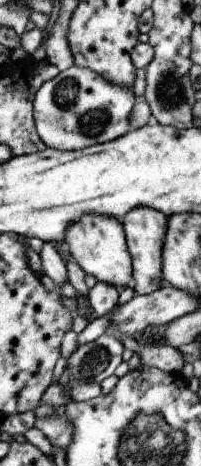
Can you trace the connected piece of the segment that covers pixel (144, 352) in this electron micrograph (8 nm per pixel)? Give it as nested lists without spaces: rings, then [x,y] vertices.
[[[123,337],[120,341],[124,347],[133,349],[141,358],[142,365],[153,367],[169,374],[177,374],[185,365],[181,351],[171,345],[141,345],[133,337]]]

